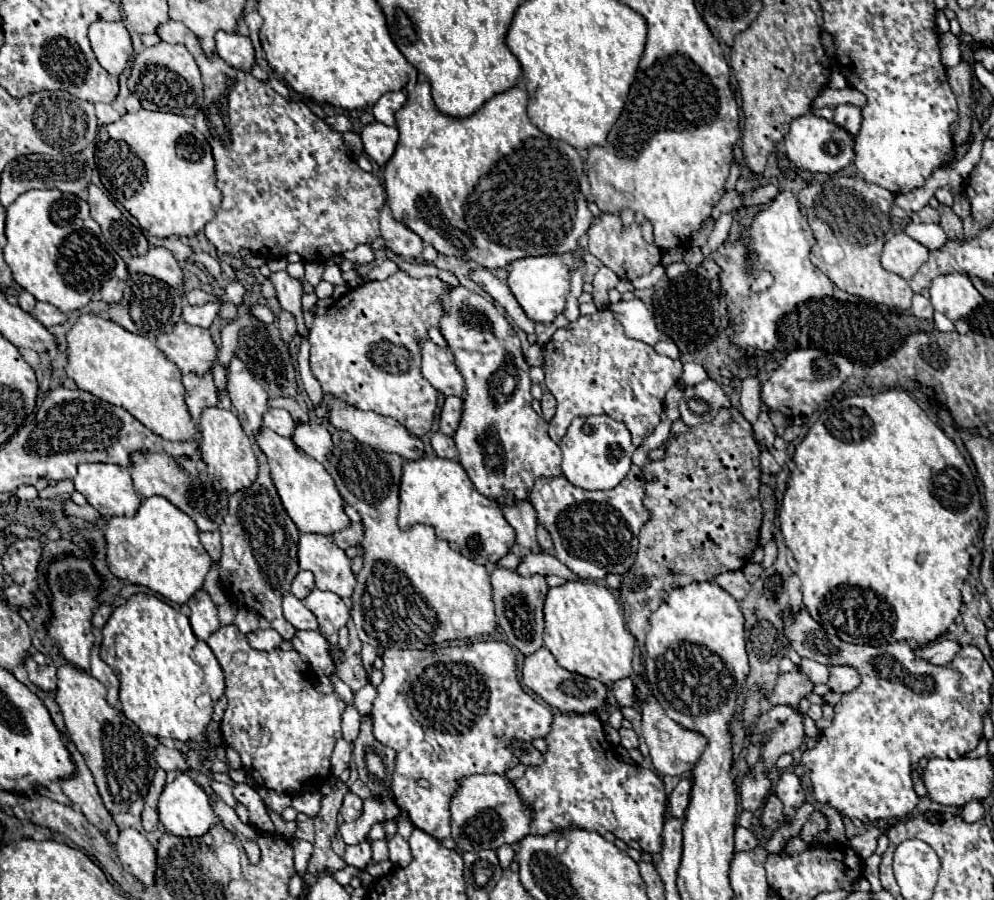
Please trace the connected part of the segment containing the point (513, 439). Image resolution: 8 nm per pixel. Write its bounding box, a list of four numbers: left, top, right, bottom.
[439,284,561,502]

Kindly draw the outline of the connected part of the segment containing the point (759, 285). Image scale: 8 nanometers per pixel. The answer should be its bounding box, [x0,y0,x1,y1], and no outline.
[751,273,773,292]

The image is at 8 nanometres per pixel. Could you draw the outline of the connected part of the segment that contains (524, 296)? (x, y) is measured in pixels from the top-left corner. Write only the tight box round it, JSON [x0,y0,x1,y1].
[507,254,569,324]

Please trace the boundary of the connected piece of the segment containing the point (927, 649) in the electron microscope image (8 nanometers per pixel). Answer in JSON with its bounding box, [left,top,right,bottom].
[915,640,961,666]

